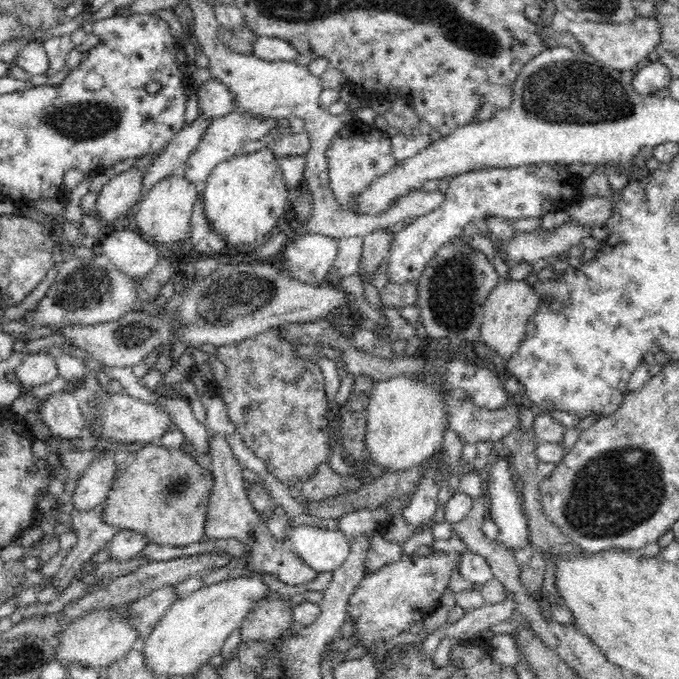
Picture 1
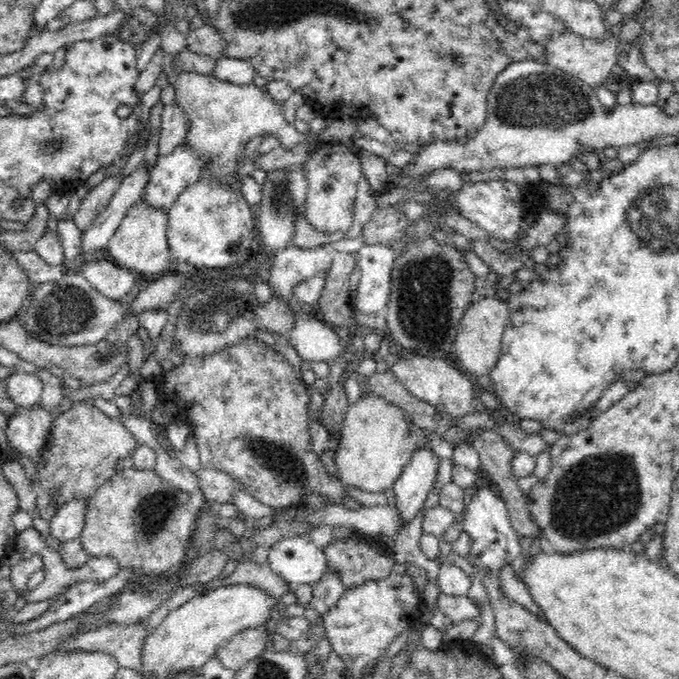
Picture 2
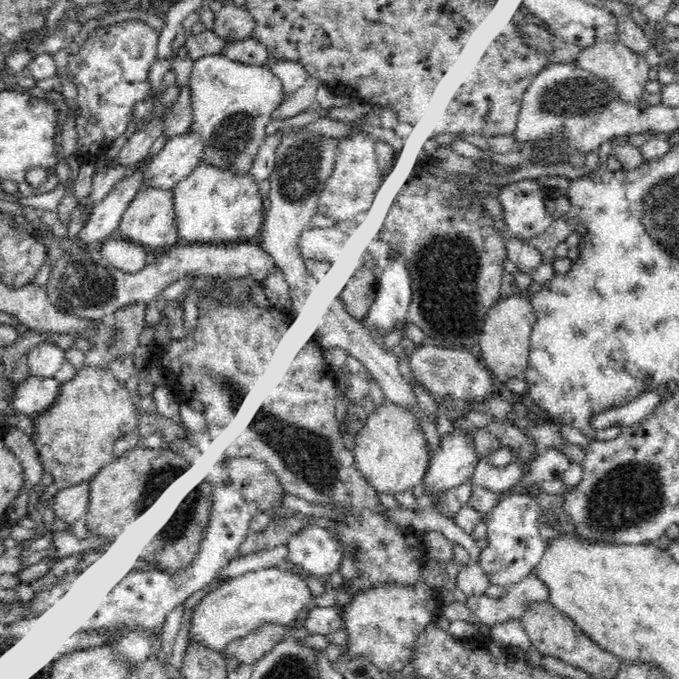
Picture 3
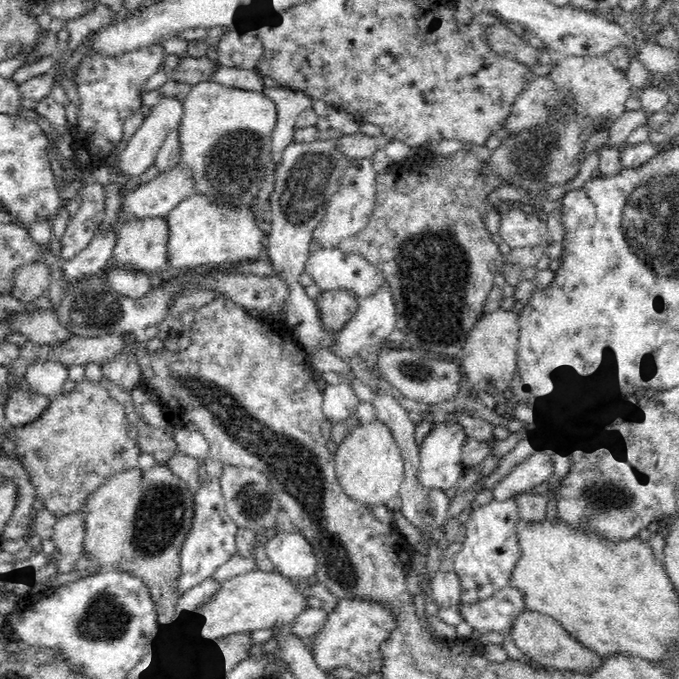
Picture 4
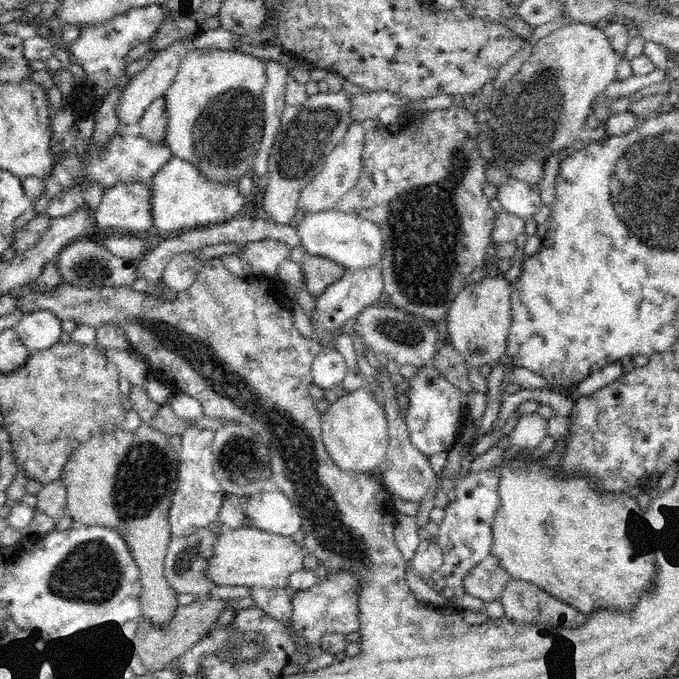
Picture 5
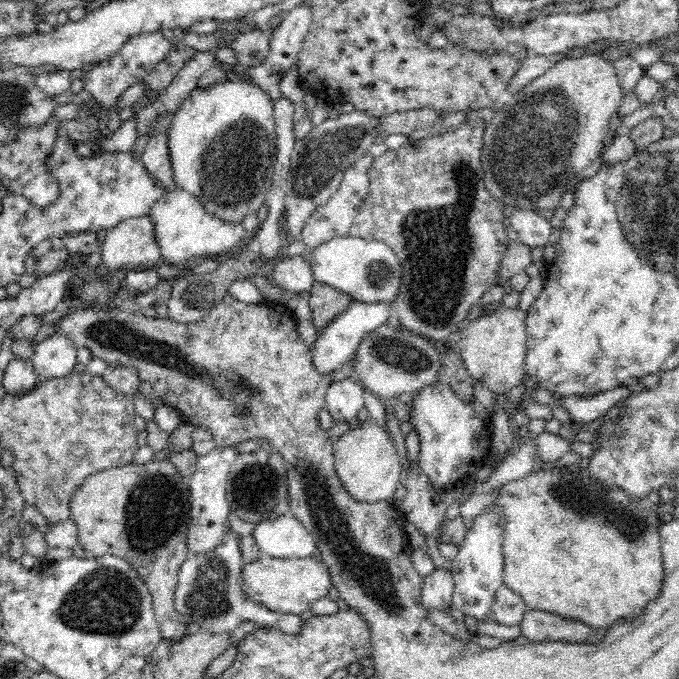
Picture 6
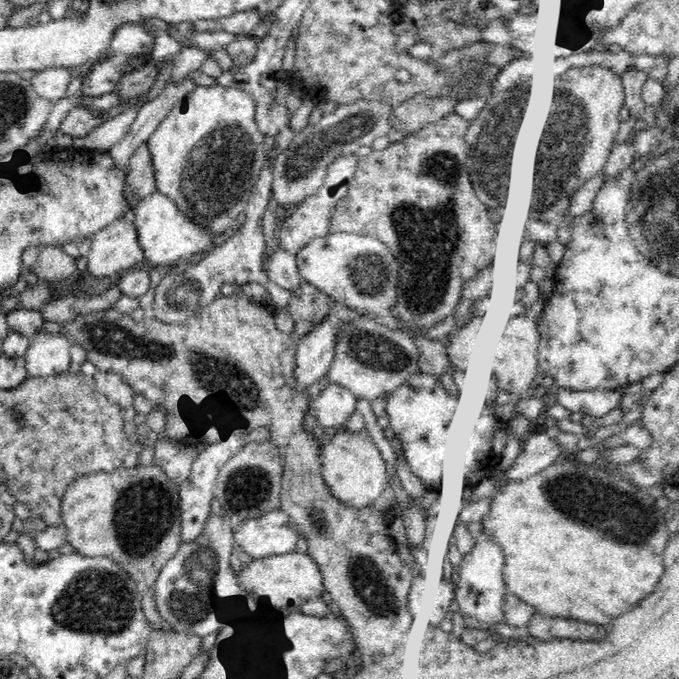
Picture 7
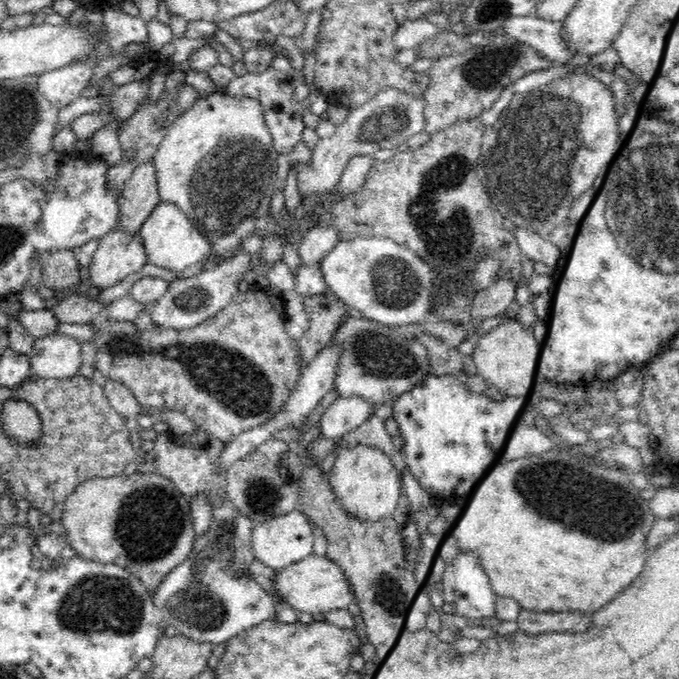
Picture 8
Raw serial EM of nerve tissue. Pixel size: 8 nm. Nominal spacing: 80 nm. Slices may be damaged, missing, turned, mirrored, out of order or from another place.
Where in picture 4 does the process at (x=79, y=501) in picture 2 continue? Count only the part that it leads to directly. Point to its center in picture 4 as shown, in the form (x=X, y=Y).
(x=68, y=536)

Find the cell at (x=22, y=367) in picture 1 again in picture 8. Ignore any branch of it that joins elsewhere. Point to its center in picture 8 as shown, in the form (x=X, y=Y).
(x=55, y=356)

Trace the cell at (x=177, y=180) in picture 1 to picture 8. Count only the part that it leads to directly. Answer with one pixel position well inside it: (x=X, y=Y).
(x=119, y=255)

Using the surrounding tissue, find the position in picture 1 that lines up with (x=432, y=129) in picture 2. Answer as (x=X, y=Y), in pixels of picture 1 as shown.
(x=461, y=118)

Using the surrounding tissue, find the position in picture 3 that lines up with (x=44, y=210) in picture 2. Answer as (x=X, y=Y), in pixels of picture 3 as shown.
(x=64, y=182)

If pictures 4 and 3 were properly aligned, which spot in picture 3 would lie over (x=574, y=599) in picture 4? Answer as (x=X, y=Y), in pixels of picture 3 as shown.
(x=589, y=594)

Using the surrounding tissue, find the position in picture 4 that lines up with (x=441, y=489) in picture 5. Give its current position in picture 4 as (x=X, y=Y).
(x=452, y=527)

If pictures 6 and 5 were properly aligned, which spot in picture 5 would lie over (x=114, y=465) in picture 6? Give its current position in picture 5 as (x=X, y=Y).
(x=98, y=436)

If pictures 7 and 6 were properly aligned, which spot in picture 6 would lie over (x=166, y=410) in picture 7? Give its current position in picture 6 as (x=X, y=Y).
(x=172, y=411)

